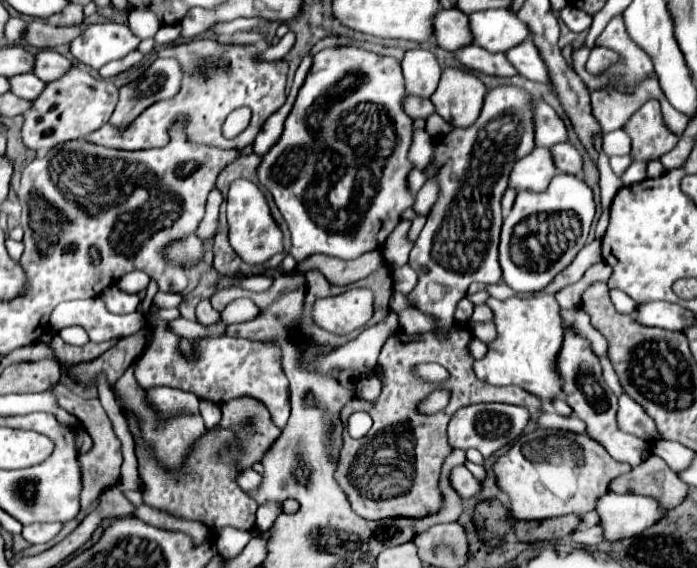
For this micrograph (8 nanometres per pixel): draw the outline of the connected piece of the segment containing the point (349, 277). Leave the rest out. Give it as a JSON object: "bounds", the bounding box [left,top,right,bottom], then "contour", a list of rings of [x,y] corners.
{"bounds":[296,251,384,286],"contour":[[[370,251],[354,261],[340,261],[336,257],[314,255],[302,263],[298,263],[296,271],[309,271],[316,268],[325,268],[325,277],[335,286],[348,286],[384,267],[384,259],[380,251]]]}

